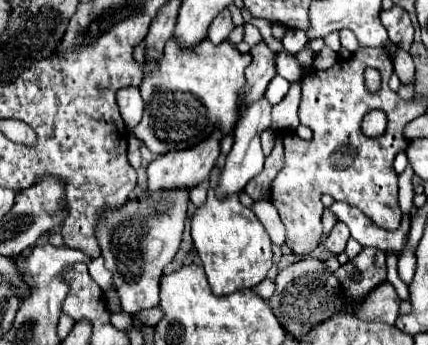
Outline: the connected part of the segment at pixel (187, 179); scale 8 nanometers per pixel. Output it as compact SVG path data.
M214 133L204 143L198 143L196 147L192 147L188 151L170 151L168 155L160 155L158 159L154 159L146 169L146 173L148 173L146 195L150 197L152 193L172 191L172 189L192 189L194 185L204 183L220 155L220 139L222 139L222 135Z

